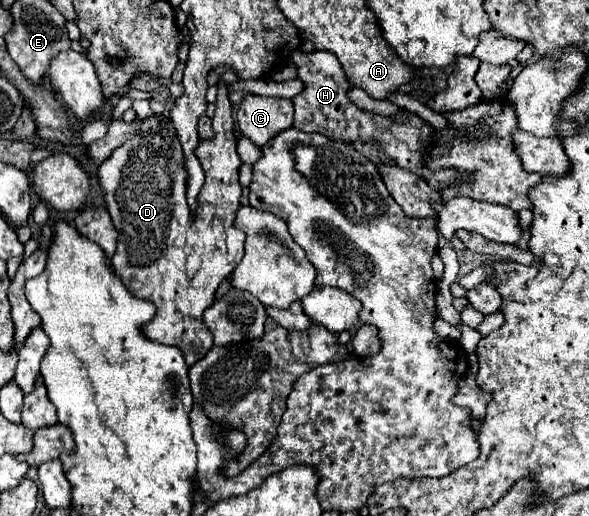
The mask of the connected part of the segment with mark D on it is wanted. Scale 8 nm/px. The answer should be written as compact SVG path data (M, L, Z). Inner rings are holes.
M221 80L217 84L216 109L212 118L214 136L211 140L199 142L201 166L206 177L197 198L195 216L191 216L185 198L187 170L183 164L183 148L179 144L179 136L175 132L175 126L171 124L171 118L163 114L153 114L143 120L137 118L139 132L135 132L135 136L115 148L115 152L99 166L99 184L103 190L103 198L111 220L119 232L117 252L111 258L111 266L137 298L151 300L157 306L155 318L147 326L143 326L145 336L183 350L185 362L189 366L201 360L211 350L213 336L203 324L203 312L215 302L217 286L235 270L235 266L243 258L245 234L233 226L235 212L241 206L239 198L243 188L239 184L239 164L243 162L237 154L233 104L229 100L229 92L229 84Z

